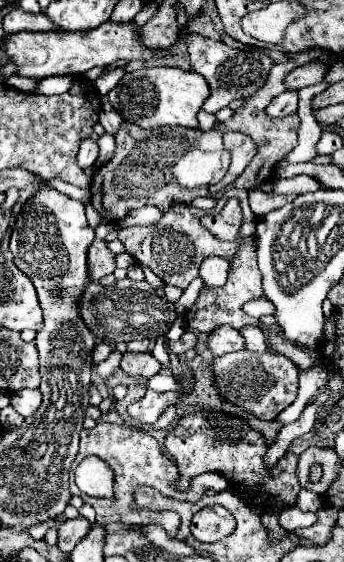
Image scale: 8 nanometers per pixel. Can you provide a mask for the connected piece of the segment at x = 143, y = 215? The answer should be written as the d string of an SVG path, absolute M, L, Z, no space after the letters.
M153 206L139 207L133 209L125 215L125 219L121 219L117 225L119 227L131 227L131 225L155 225L159 219L163 217L163 213Z

